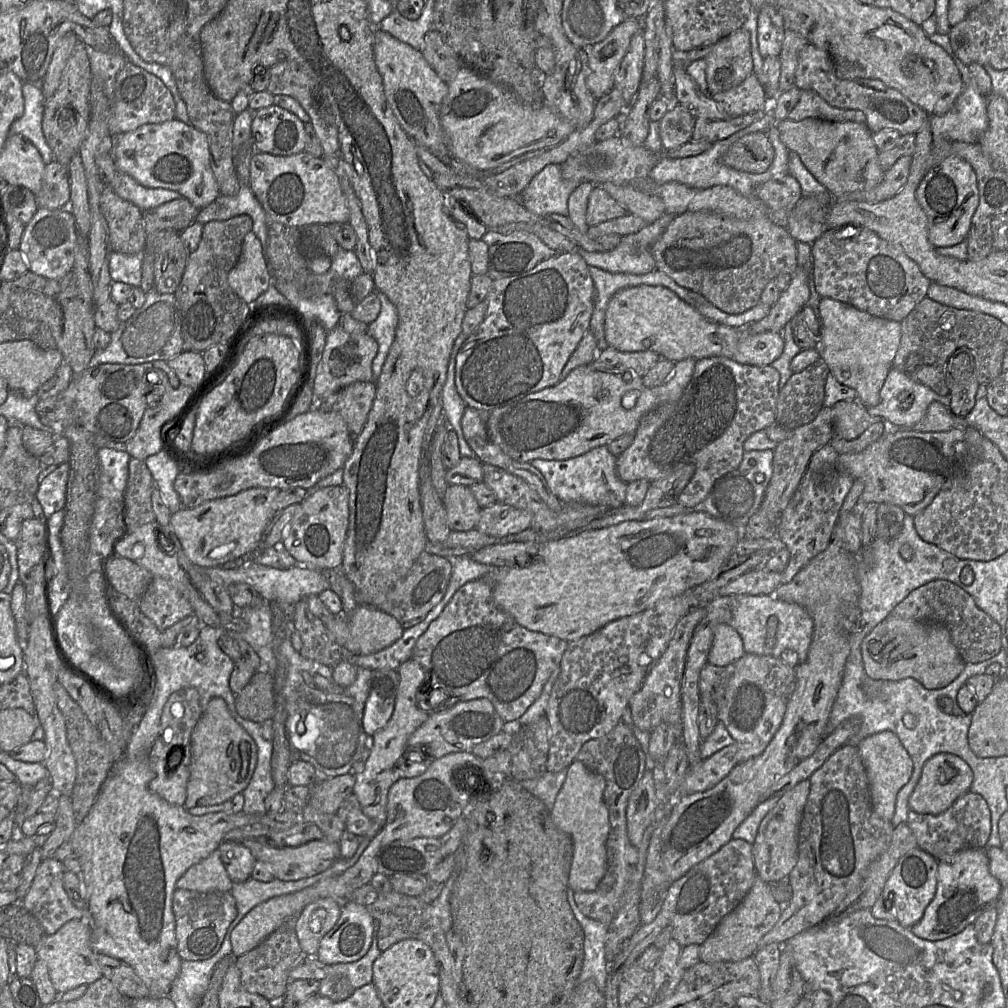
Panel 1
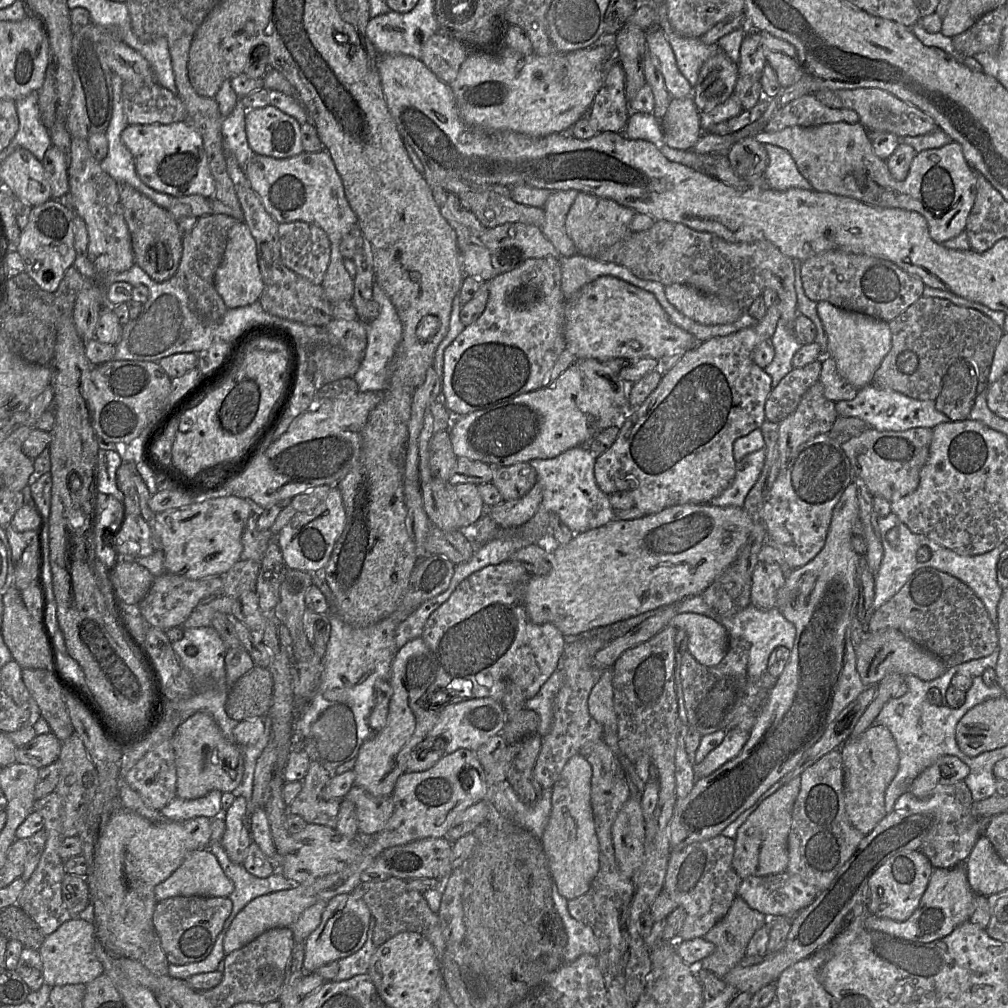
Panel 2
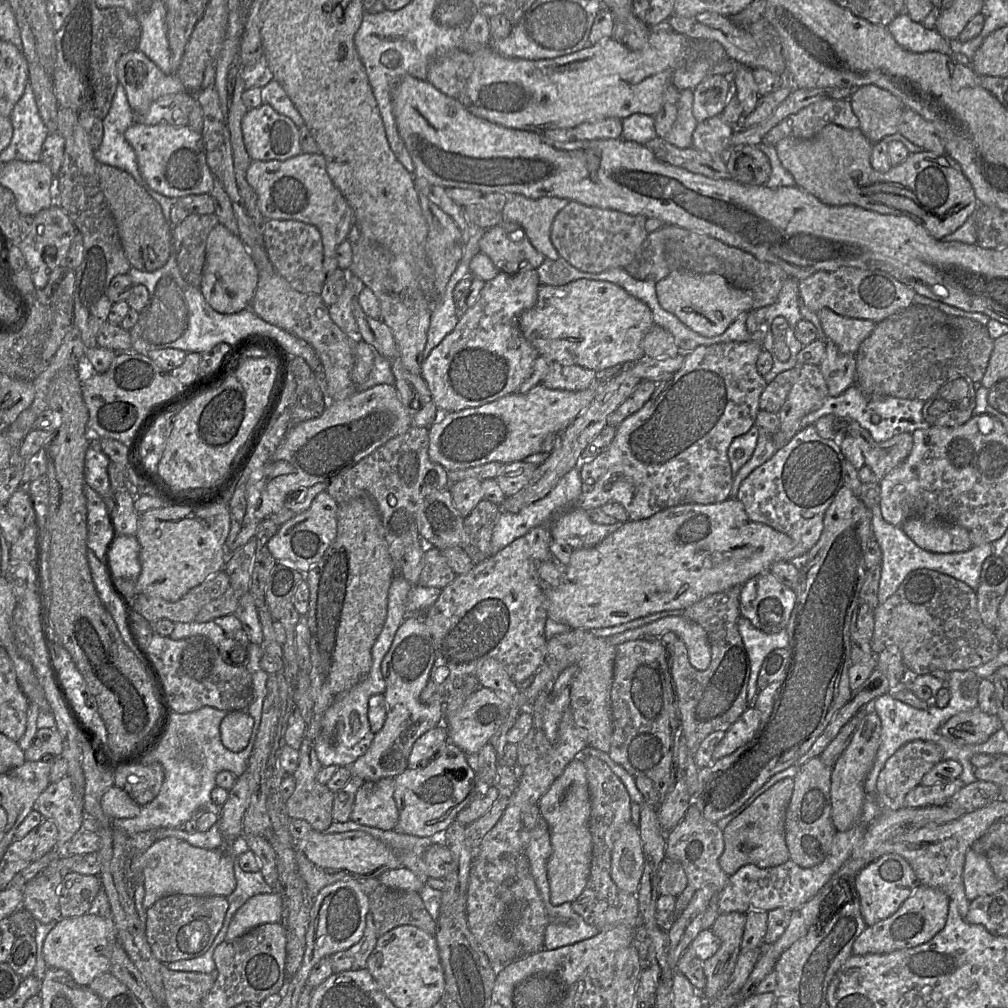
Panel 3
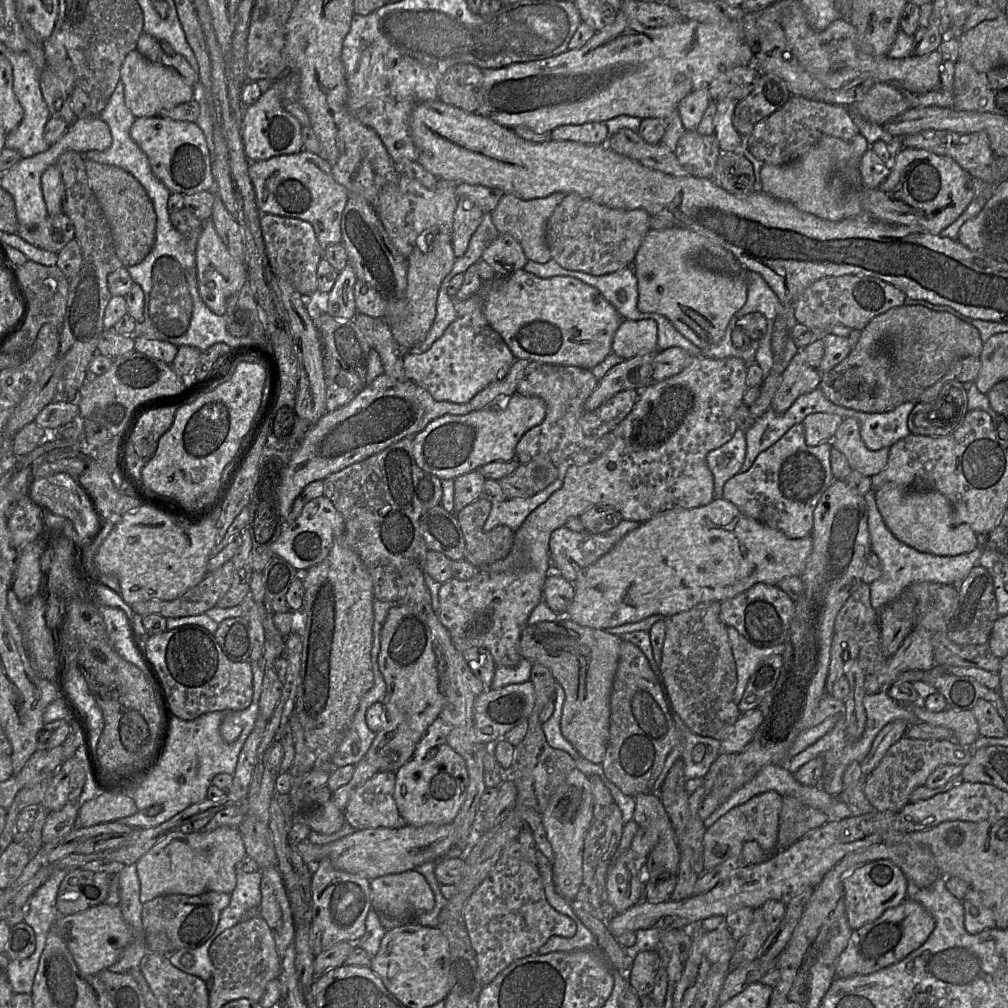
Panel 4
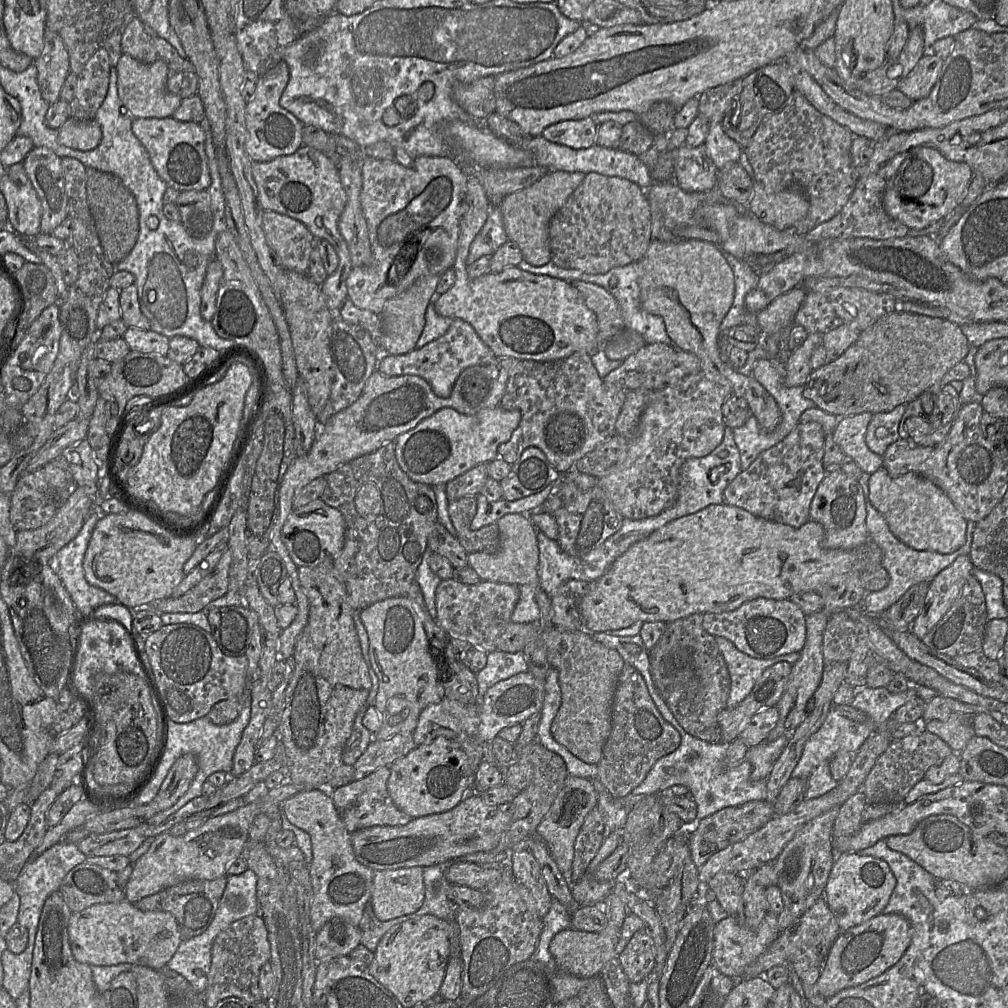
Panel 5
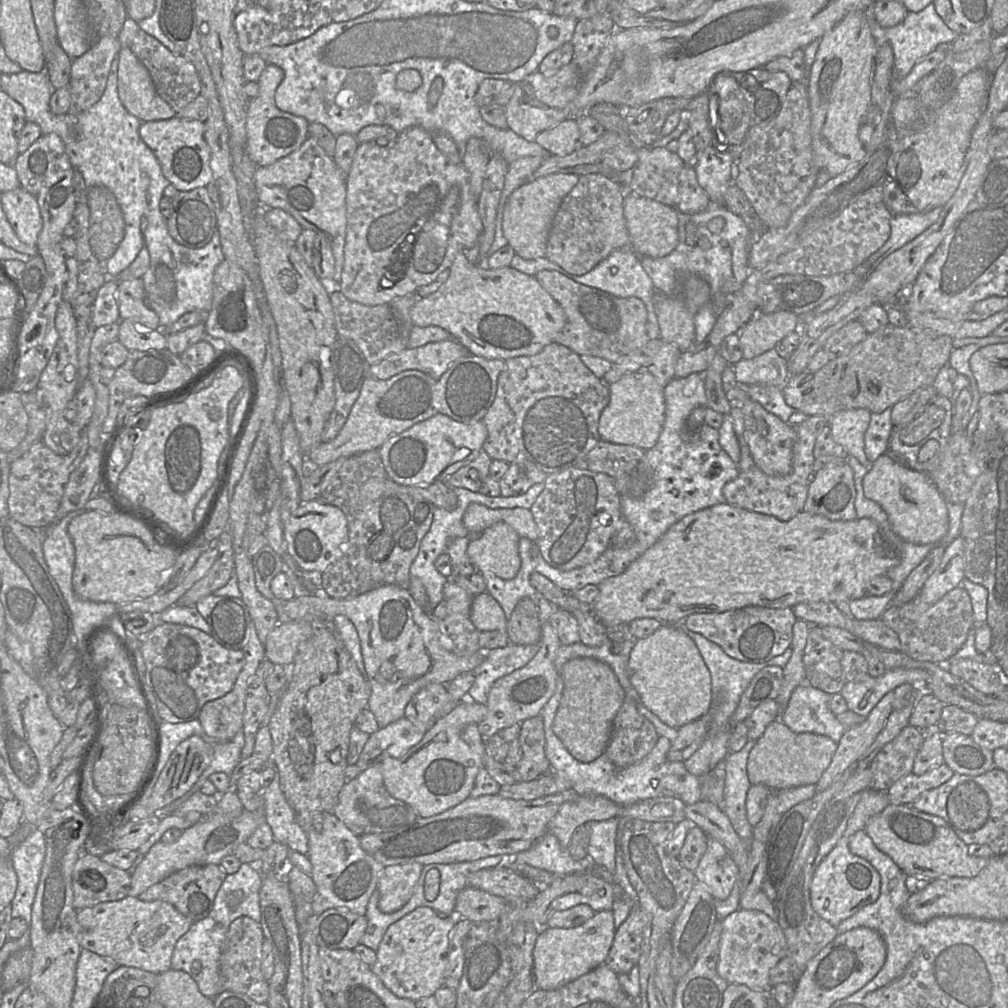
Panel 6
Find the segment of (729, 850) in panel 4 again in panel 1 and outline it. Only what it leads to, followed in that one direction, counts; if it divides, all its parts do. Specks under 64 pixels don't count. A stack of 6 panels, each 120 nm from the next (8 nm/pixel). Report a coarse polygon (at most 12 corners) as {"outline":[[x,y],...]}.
{"outline":[[809,791],[784,792],[759,825],[752,854],[767,883],[787,879]]}

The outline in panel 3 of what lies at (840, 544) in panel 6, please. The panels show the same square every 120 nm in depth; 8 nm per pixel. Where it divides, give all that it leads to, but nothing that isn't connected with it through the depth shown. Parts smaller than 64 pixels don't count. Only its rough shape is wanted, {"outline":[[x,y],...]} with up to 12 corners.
{"outline":[[736,498],[573,550],[547,615],[617,626],[742,586],[795,542]]}

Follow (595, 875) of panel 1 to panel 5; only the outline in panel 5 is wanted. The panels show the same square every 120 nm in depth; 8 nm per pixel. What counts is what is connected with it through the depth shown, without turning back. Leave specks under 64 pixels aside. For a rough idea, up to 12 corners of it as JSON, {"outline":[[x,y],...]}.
{"outline":[[567,775],[536,828],[569,880],[576,837],[597,806],[591,780]]}

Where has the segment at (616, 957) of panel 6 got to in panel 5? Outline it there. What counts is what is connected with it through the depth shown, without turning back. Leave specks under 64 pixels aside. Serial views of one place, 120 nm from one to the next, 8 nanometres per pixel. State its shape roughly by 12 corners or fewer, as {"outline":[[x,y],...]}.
{"outline":[[645,928],[617,956],[630,983],[648,980],[655,946]]}

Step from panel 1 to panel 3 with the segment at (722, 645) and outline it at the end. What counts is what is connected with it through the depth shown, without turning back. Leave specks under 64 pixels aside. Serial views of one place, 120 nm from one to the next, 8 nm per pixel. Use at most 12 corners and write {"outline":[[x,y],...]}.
{"outline":[[667,616],[609,636],[617,647],[630,640],[675,633],[689,662],[703,671],[711,662],[707,633],[684,616]]}

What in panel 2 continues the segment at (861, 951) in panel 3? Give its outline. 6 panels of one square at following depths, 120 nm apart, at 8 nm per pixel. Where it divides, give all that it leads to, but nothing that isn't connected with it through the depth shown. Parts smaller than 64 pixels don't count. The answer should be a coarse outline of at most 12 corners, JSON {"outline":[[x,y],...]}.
{"outline":[[964,865],[935,868],[905,921],[864,927],[919,942],[969,921],[977,894]]}

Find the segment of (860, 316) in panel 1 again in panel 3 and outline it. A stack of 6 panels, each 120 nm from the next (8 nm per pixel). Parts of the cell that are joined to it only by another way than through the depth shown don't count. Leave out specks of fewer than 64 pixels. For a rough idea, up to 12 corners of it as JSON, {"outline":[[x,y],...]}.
{"outline":[[817,312],[841,353],[855,355],[876,326],[871,320]]}

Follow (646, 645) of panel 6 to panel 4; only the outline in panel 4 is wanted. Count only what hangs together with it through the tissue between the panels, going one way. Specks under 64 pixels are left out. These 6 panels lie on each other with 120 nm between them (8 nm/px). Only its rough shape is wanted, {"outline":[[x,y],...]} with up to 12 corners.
{"outline":[[721,602],[664,618],[660,671],[695,734],[742,715]]}

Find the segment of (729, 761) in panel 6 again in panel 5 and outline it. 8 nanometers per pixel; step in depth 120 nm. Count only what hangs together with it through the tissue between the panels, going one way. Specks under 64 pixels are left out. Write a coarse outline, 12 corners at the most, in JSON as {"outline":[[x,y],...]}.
{"outline":[[792,733],[748,748],[753,781],[769,777]]}

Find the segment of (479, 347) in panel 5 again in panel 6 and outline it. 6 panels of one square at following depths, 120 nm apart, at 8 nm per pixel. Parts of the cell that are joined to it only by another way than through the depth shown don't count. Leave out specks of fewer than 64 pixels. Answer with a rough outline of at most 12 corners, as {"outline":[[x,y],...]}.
{"outline":[[451,337],[391,354],[371,365],[387,380],[406,370],[439,379],[469,350]]}

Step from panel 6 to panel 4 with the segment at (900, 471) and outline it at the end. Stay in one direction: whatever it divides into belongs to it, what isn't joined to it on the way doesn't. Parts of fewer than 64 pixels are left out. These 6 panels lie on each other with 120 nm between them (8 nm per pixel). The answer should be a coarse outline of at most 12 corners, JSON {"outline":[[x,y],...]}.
{"outline":[[886,483],[890,532],[921,553],[957,556],[977,534],[939,492]]}

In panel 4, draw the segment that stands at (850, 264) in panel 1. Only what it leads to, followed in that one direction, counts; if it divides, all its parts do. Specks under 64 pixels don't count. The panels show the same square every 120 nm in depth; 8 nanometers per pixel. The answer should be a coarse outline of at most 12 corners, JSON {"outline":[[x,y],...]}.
{"outline":[[875,277],[822,278],[794,303],[815,337],[904,305]]}

